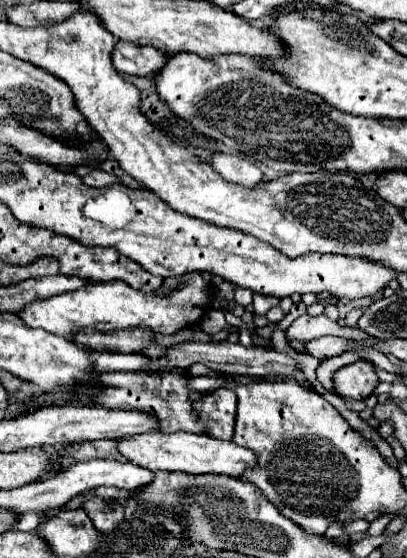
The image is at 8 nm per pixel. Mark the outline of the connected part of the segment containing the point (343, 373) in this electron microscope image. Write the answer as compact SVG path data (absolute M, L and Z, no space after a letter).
M355 362L343 366L333 376L333 390L343 400L365 400L377 386L377 374L371 362Z

